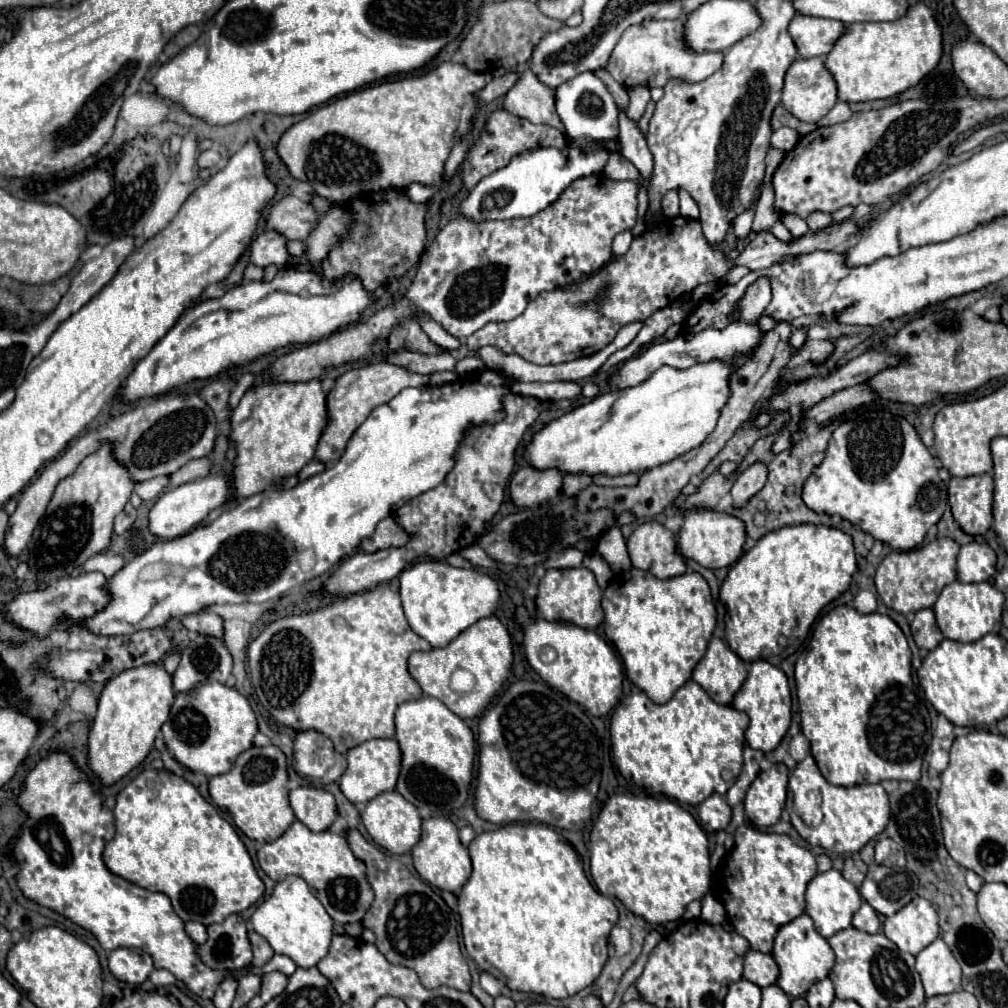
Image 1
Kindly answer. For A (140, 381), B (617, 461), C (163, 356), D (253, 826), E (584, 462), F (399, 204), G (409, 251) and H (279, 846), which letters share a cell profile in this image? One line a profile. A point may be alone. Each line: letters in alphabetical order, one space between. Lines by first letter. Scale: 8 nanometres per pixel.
A C
B E
D
F G
H

